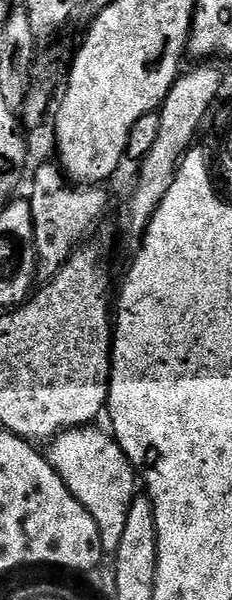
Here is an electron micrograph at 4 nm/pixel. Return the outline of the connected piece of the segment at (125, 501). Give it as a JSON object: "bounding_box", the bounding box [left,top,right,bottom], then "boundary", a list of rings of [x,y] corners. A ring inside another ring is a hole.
{"bounding_box":[44,425,136,553],"boundary":[[[98,425],[73,427],[71,431],[61,431],[49,440],[44,454],[46,460],[60,473],[64,485],[92,513],[92,521],[96,521],[96,529],[100,529],[100,541],[102,550],[106,553],[114,553],[120,545],[123,536],[124,525],[127,524],[129,507],[132,505],[136,489],[136,472],[130,466],[128,457],[120,449],[120,445],[114,440],[113,434],[104,432]]]}

